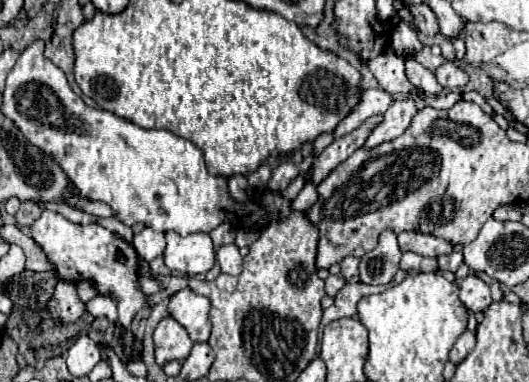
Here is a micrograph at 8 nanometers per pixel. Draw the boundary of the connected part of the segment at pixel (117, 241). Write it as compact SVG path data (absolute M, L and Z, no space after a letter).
M42 211L42 215L34 221L32 239L44 249L48 261L52 263L56 277L60 281L78 283L78 281L90 281L100 295L110 297L118 307L118 321L124 329L130 327L136 313L148 305L148 295L140 291L138 287L138 271L140 261L136 249L124 241L122 237L114 235L106 227L98 223L90 225L78 225L68 221L64 215L56 211Z

